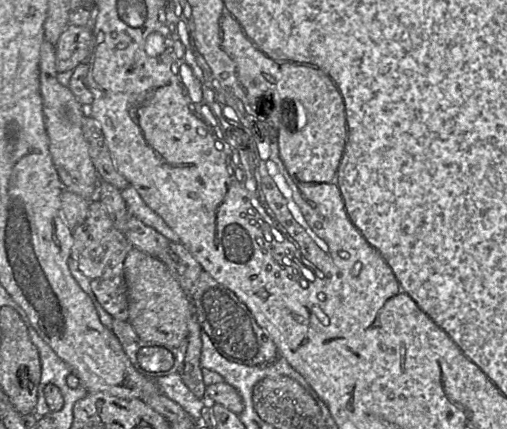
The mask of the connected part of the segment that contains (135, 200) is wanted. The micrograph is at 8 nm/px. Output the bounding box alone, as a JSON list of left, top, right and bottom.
[120,184,179,242]

